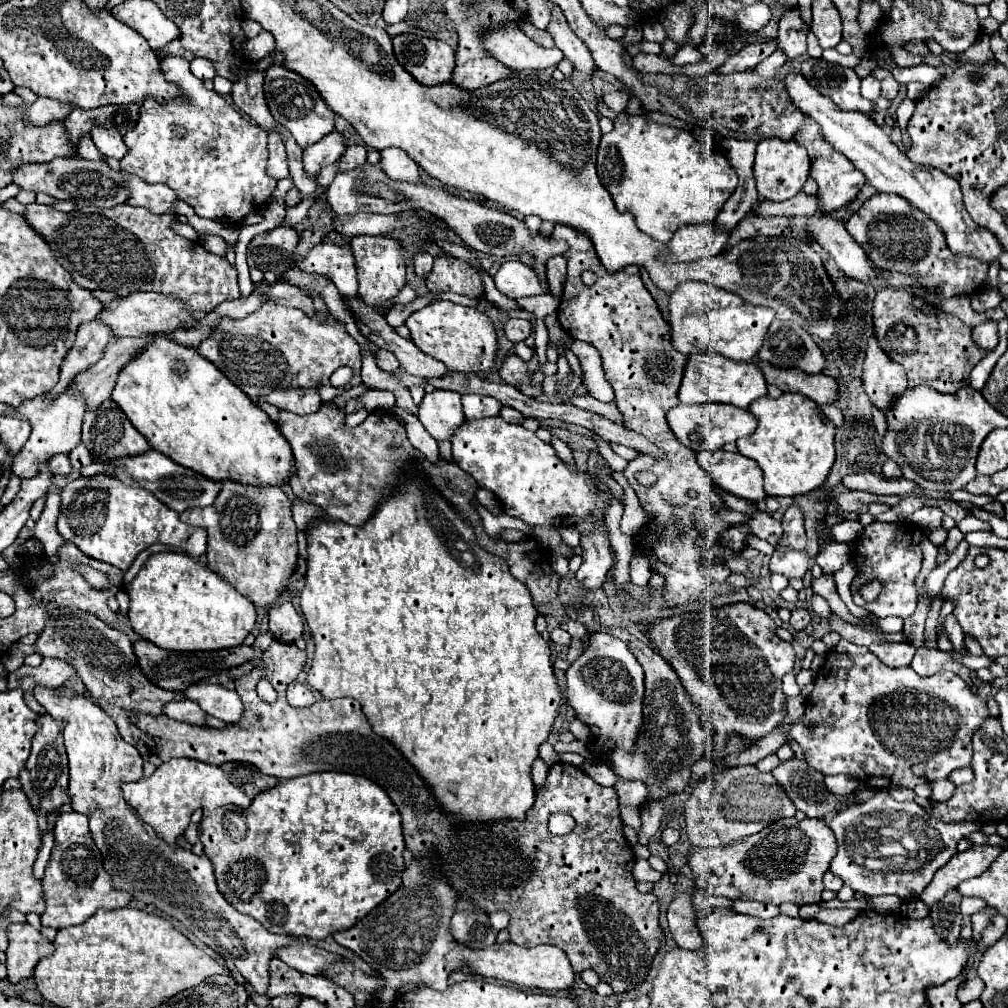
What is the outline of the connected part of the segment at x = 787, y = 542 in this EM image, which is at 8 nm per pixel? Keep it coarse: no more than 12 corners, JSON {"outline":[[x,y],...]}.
{"outline":[[792,504],[782,518],[780,544],[806,548],[804,512]]}

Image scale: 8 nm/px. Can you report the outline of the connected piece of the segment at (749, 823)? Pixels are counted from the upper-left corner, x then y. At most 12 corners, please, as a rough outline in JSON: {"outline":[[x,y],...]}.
{"outline":[[754,766],[700,780],[686,802],[694,846],[728,846],[794,804]]}

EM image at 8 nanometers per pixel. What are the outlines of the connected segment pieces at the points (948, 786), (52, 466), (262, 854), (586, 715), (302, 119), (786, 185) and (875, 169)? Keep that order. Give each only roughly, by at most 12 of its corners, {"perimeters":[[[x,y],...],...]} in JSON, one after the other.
{"perimeters":[[[950,780],[932,784],[932,800],[946,802],[954,794]],[[64,454],[50,458],[48,470],[62,476],[72,472],[70,460]],[[282,780],[206,810],[222,896],[322,940],[402,884],[378,784]],[[592,636],[568,668],[598,754],[632,750],[644,670],[622,640]],[[264,72],[272,116],[302,148],[334,130],[334,114],[300,74]],[[758,142],[754,176],[760,198],[800,192],[810,158],[796,142]],[[802,78],[786,92],[878,192],[936,220],[954,254],[998,260],[958,182],[912,162],[870,116]]]}

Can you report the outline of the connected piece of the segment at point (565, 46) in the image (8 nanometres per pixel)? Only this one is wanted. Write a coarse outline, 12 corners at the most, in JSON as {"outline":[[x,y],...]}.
{"outline":[[552,8],[546,30],[556,46],[582,74],[592,80],[592,54],[570,30],[562,10]]}

